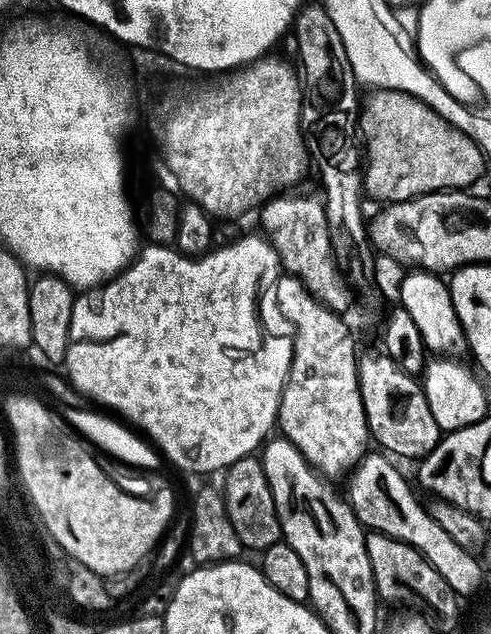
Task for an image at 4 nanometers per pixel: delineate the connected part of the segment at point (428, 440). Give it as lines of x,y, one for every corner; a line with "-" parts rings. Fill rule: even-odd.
386,351
379,353
363,353
359,359
359,386
365,403
367,426
371,429
371,437
379,440
388,454
399,457
415,457
422,459
433,447
437,447
441,430
437,419
430,410
429,399
423,393
423,386
412,374
406,373

